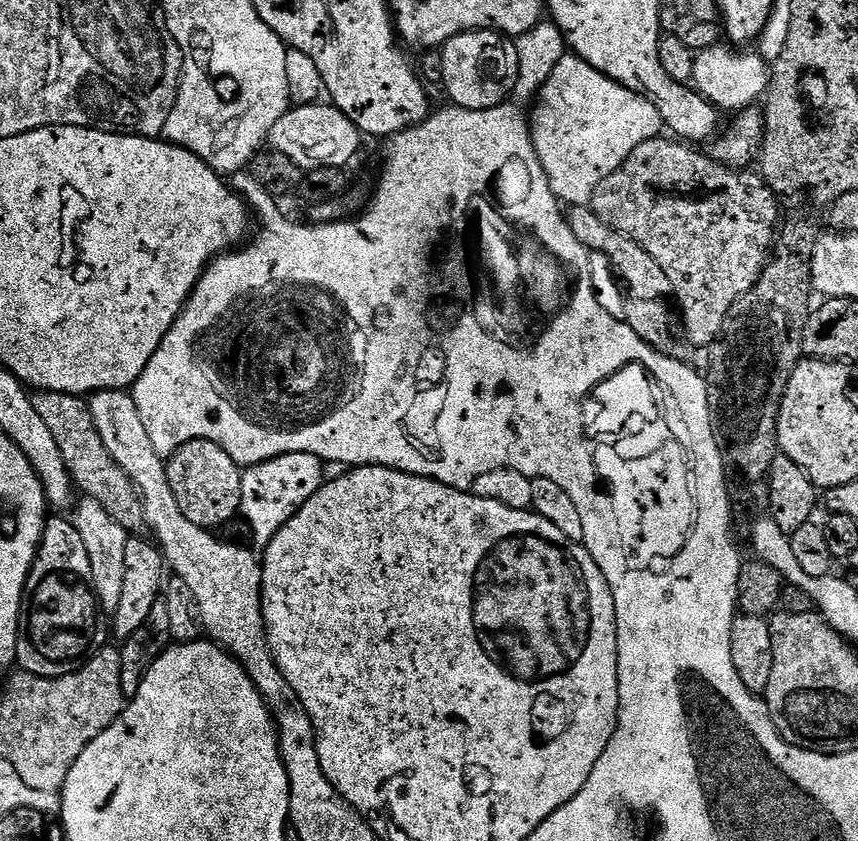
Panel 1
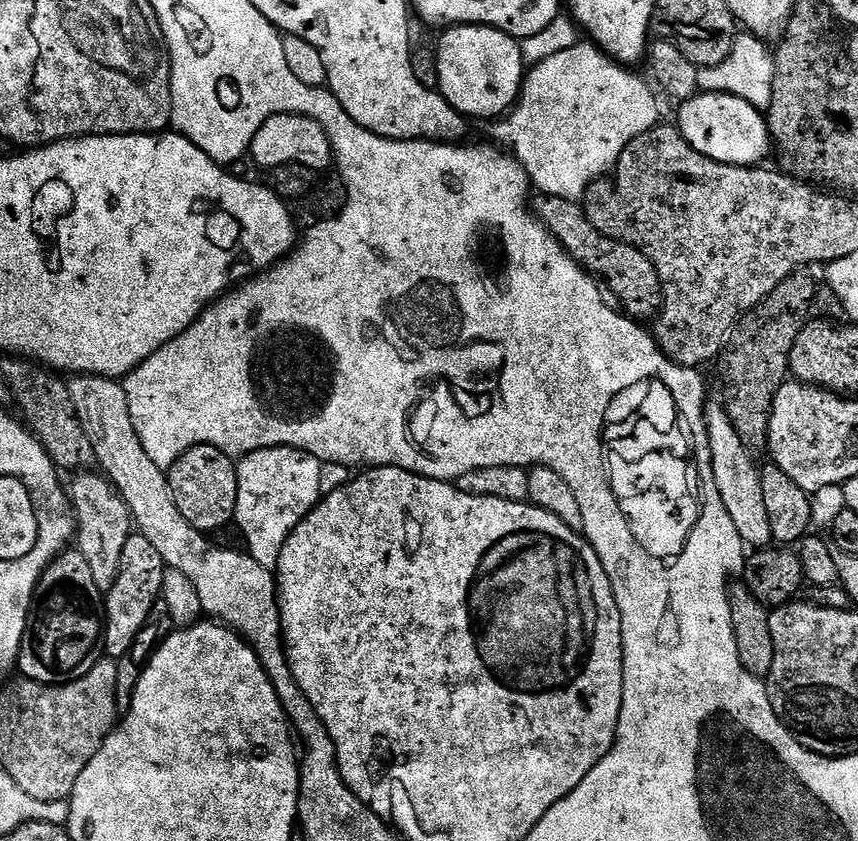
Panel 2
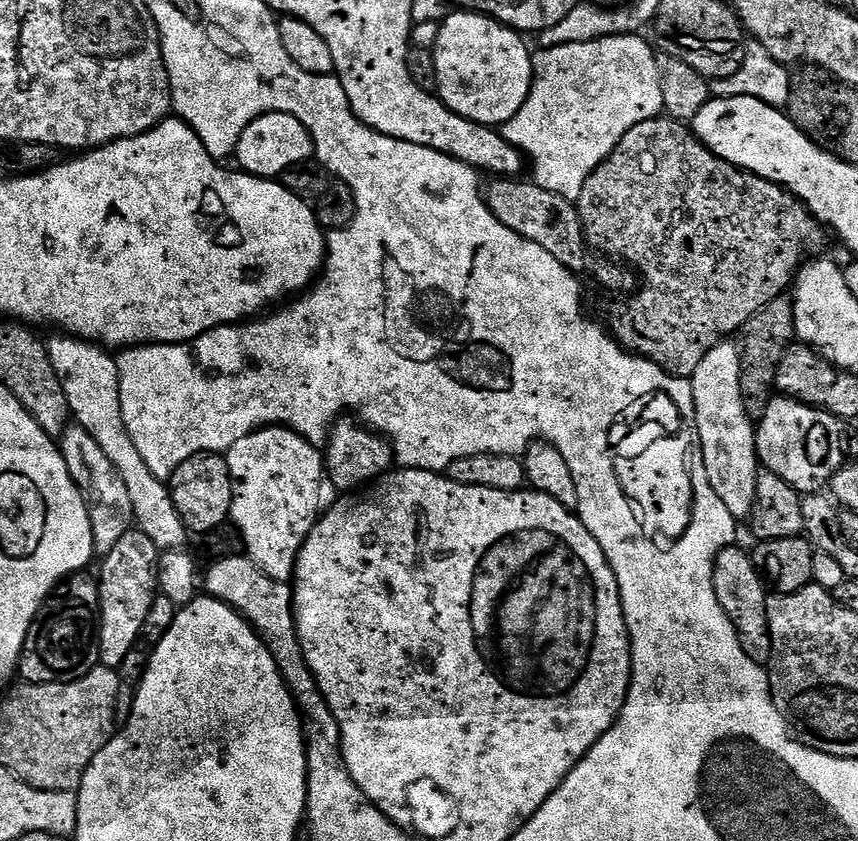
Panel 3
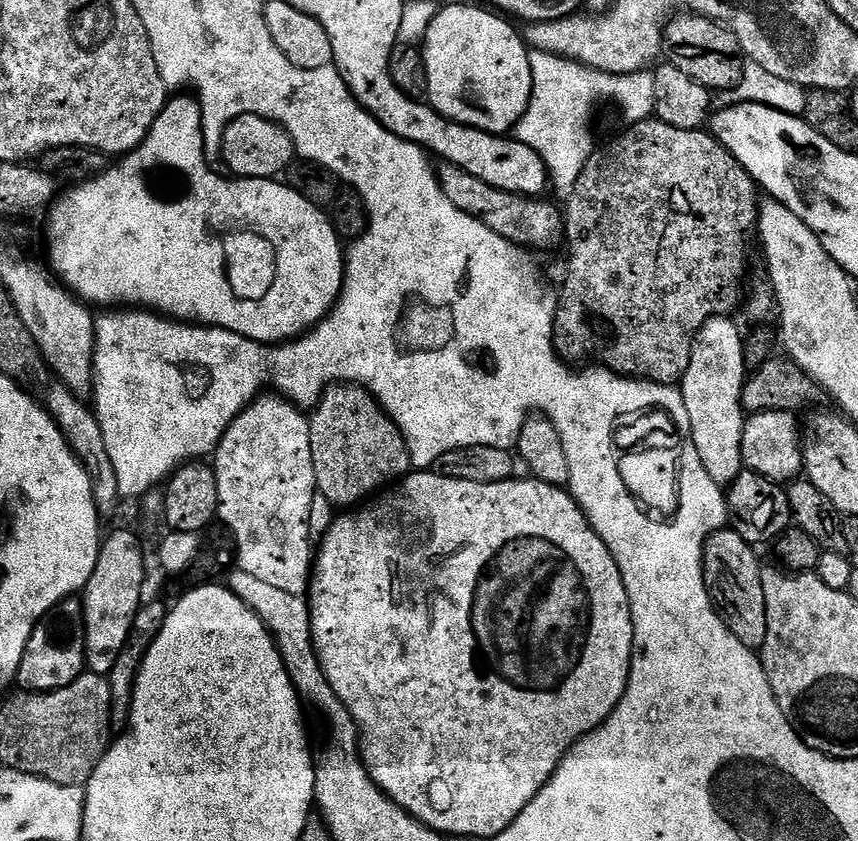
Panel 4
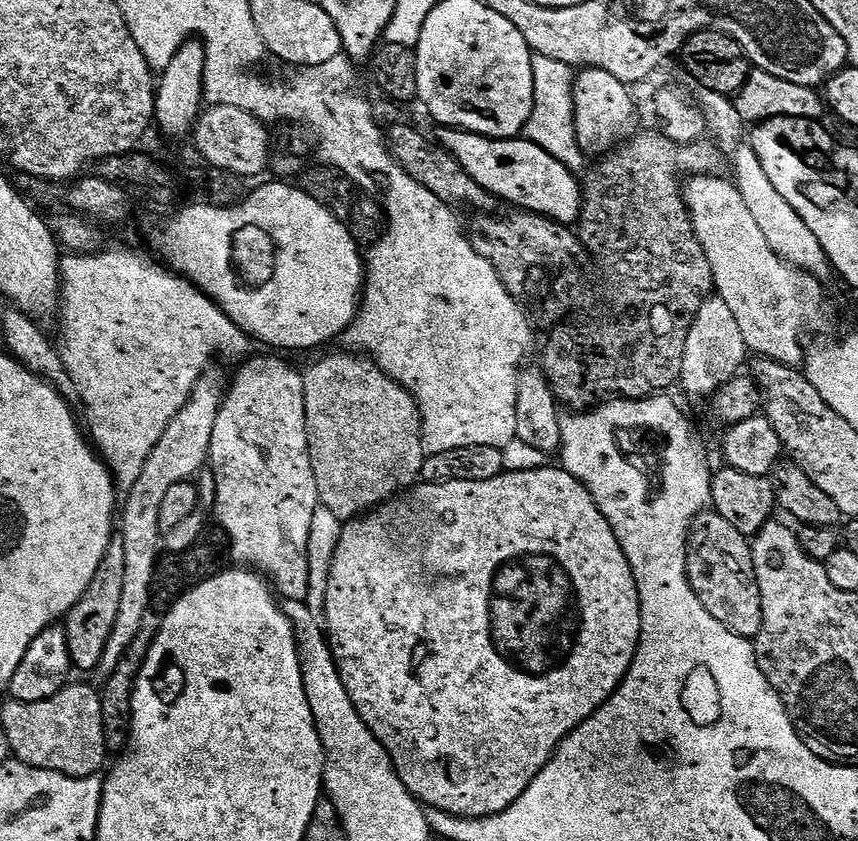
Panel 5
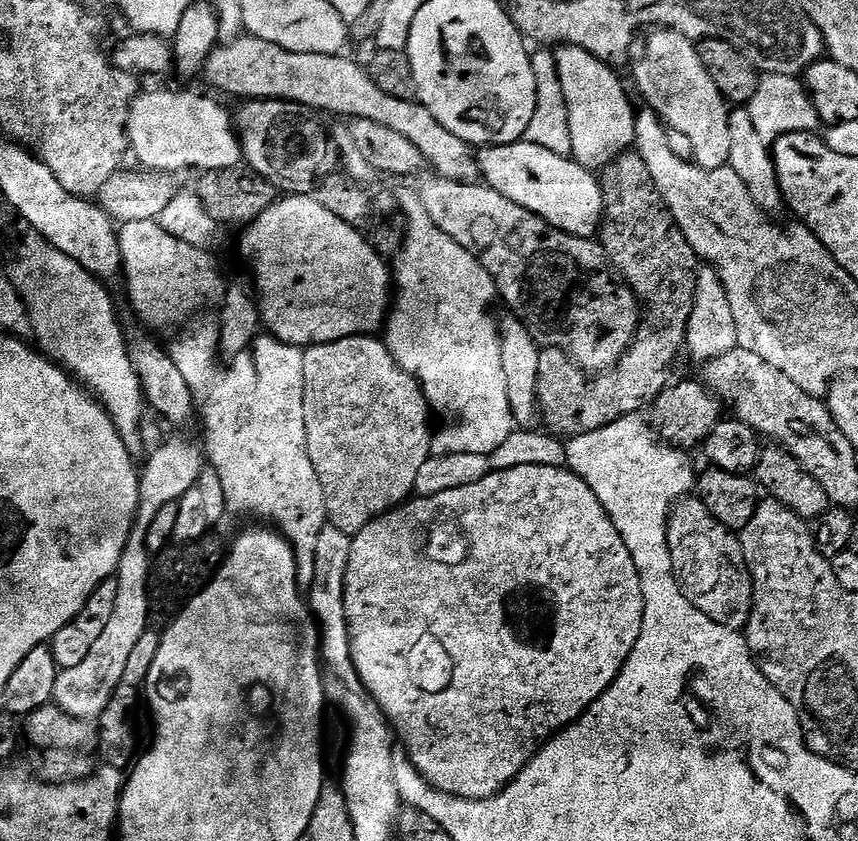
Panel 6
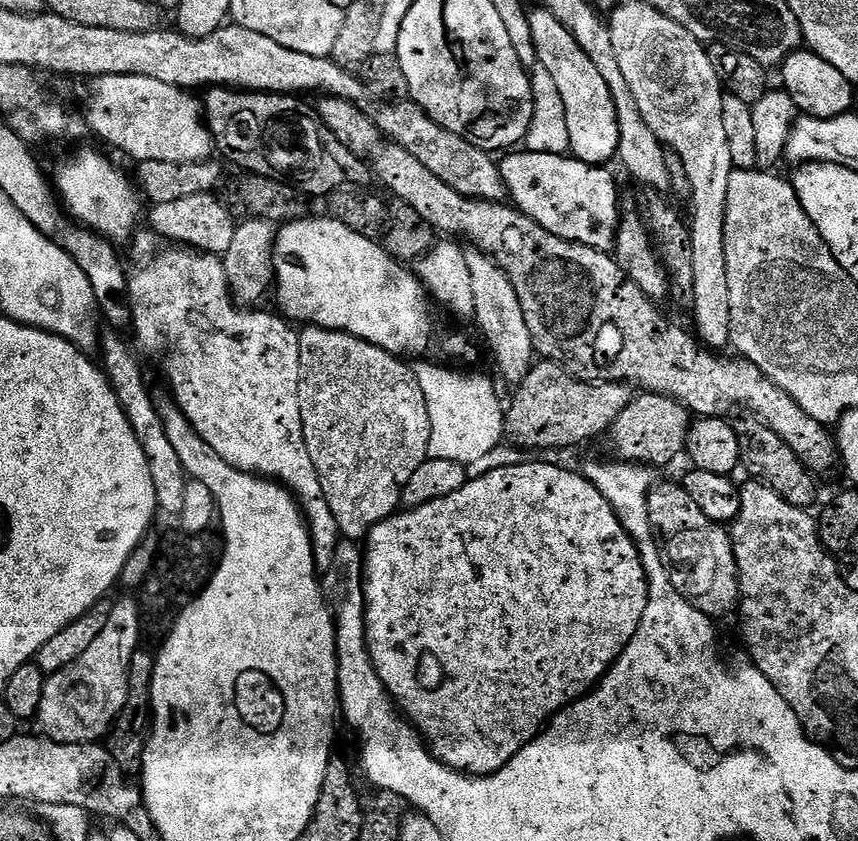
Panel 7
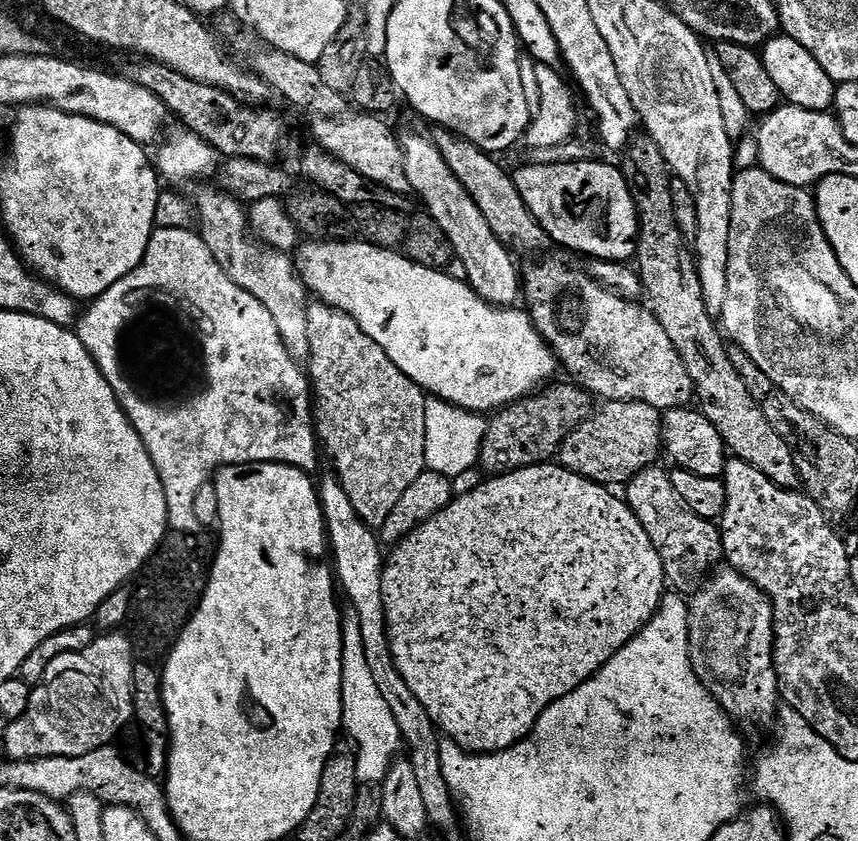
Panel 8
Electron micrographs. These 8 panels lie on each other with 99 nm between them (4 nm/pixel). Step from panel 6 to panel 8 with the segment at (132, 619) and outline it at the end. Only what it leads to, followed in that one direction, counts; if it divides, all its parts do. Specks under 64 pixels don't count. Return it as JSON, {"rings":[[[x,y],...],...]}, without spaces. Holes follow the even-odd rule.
{"rings":[[[123,631],[106,632],[97,635],[90,646],[81,652],[72,652],[62,658],[54,658],[46,666],[46,674],[35,685],[22,718],[9,723],[2,737],[3,755],[10,760],[37,760],[47,756],[81,756],[90,754],[90,750],[107,748],[124,727],[133,723],[132,714],[132,670],[134,667],[134,649],[131,639]]]}

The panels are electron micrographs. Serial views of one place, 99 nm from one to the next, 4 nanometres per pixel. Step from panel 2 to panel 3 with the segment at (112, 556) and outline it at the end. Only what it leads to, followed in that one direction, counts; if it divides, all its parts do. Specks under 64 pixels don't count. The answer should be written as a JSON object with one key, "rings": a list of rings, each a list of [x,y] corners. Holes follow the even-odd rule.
{"rings":[[[69,423],[58,437],[58,447],[70,470],[70,478],[74,478],[74,486],[78,486],[86,502],[96,551],[100,554],[109,552],[118,542],[118,538],[122,538],[122,534],[133,531],[134,528],[126,482],[122,482],[122,474],[114,470],[114,462],[106,458],[98,442],[94,442],[94,438],[90,438],[90,434],[86,434],[86,430],[82,430],[79,424]]]}

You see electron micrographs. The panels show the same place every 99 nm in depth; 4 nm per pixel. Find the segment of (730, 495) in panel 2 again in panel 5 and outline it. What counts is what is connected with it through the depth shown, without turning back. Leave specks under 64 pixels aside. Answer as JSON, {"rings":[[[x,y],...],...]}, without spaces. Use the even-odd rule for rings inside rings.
{"rings":[[[710,298],[698,310],[694,318],[694,326],[690,326],[690,334],[686,338],[686,350],[682,354],[682,374],[680,384],[692,396],[711,397],[723,384],[730,382],[741,371],[746,349],[742,330],[738,330],[738,322],[734,322],[734,314],[730,314],[730,306],[718,298]]]}

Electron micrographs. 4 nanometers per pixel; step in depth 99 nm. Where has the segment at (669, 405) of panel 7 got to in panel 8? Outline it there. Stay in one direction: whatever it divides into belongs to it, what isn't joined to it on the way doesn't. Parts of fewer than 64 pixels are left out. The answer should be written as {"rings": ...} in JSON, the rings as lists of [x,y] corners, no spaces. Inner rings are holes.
{"rings":[[[610,400],[601,403],[593,411],[592,415],[578,426],[576,432],[570,435],[560,443],[558,453],[558,463],[560,467],[576,472],[586,479],[594,481],[596,484],[605,486],[626,486],[634,479],[640,471],[653,467],[656,460],[662,456],[664,446],[664,421],[662,419],[661,409],[654,406],[646,406],[646,402],[634,402],[633,400]]]}

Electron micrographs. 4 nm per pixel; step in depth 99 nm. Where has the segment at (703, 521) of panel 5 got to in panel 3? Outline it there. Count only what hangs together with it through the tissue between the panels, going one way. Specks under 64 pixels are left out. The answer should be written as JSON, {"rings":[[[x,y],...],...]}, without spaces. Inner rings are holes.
{"rings":[[[740,546],[723,548],[714,562],[714,594],[718,594],[718,602],[730,618],[736,631],[736,640],[746,650],[752,663],[761,666],[767,665],[772,657],[772,639],[770,638],[770,622],[766,618],[766,602],[770,592],[760,575],[756,564],[747,551],[743,552]]]}

